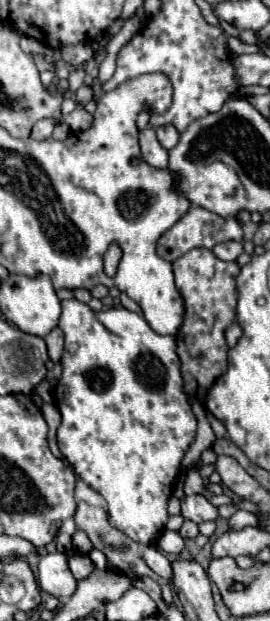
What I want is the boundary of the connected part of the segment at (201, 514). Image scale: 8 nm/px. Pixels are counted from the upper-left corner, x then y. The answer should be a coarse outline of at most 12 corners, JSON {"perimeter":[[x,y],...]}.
{"perimeter":[[204,495],[182,501],[182,517],[194,523],[216,521],[218,509]]}

